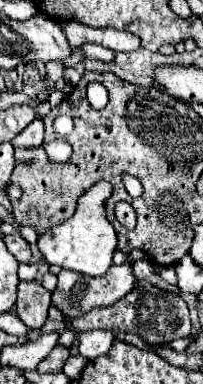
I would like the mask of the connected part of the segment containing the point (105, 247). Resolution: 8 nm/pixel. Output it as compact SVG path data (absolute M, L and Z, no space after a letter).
M106 181L92 185L92 189L78 199L78 209L70 219L66 219L56 227L46 229L46 233L38 237L38 249L50 265L60 265L64 269L78 271L90 277L100 277L110 269L112 253L116 251L116 231L106 219L104 199L108 195L110 185Z

